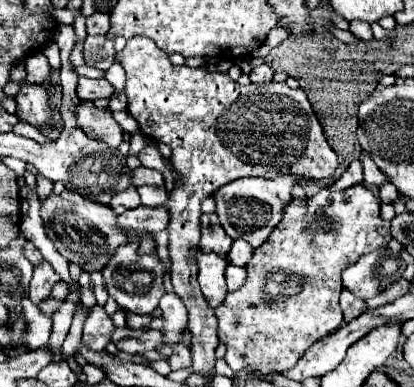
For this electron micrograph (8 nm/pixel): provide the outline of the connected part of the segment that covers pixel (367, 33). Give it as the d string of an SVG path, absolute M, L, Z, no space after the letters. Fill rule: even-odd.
M351 21L349 23L349 29L359 37L359 39L363 39L363 41L371 41L373 39L373 33L371 33L371 25L369 23L365 23L365 21Z

